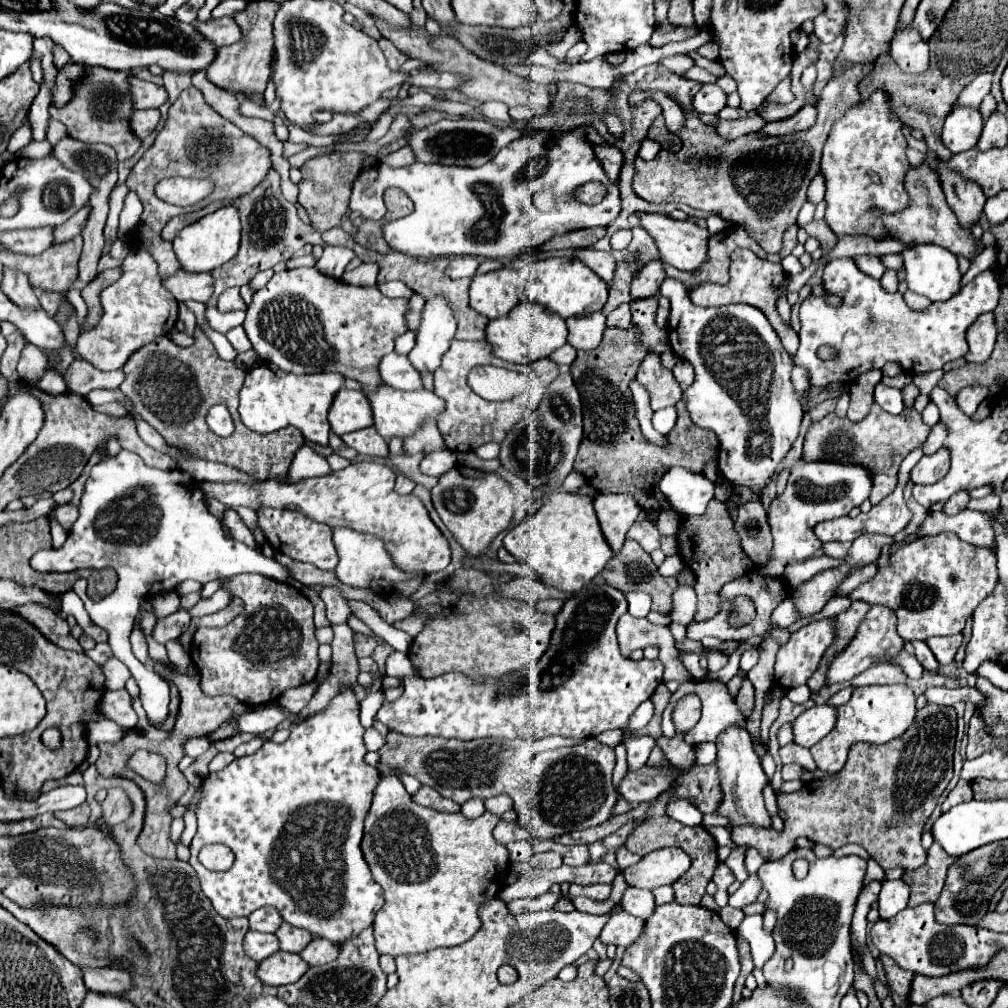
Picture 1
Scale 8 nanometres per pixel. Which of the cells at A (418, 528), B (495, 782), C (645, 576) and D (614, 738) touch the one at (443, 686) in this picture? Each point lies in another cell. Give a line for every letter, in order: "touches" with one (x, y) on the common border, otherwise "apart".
A: apart
B: touches (441, 737)
C: touches (612, 586)
D: touches (612, 729)

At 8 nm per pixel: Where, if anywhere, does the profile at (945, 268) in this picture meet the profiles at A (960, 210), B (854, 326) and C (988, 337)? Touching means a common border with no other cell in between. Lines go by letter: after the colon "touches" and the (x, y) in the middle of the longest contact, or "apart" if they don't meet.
A: apart
B: touches (947, 299)
C: apart

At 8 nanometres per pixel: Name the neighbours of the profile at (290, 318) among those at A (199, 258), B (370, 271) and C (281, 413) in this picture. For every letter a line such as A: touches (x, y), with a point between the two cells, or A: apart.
A: apart
B: touches (356, 285)
C: touches (302, 373)

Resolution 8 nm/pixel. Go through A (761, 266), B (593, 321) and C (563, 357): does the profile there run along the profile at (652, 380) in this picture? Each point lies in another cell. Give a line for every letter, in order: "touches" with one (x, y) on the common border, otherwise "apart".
A: apart
B: apart
C: apart

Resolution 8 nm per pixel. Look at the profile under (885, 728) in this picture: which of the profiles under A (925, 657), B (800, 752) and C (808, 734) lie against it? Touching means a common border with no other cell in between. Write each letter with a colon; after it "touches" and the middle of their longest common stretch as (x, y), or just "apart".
A: apart
B: touches (813, 759)
C: touches (829, 732)

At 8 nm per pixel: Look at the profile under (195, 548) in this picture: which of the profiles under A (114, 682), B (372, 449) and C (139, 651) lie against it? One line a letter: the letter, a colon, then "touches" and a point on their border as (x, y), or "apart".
A: touches (124, 664)
B: apart
C: touches (132, 651)

